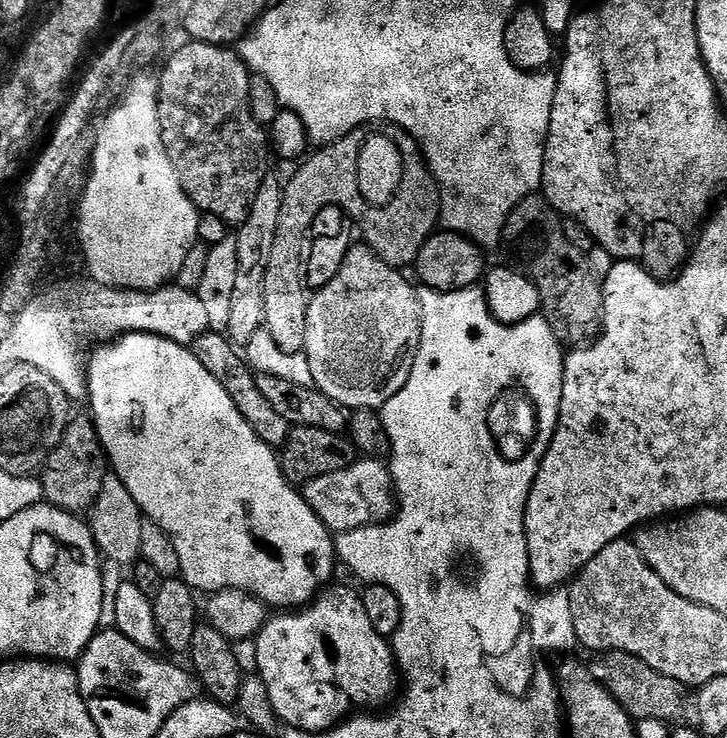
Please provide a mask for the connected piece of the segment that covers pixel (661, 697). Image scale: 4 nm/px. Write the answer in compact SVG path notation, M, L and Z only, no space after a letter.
M605 652L596 661L591 661L590 671L627 710L633 721L673 722L684 712L684 699L687 698L689 689L674 678L654 670L654 666L646 666L646 662L642 662L642 658L634 658L634 654Z

